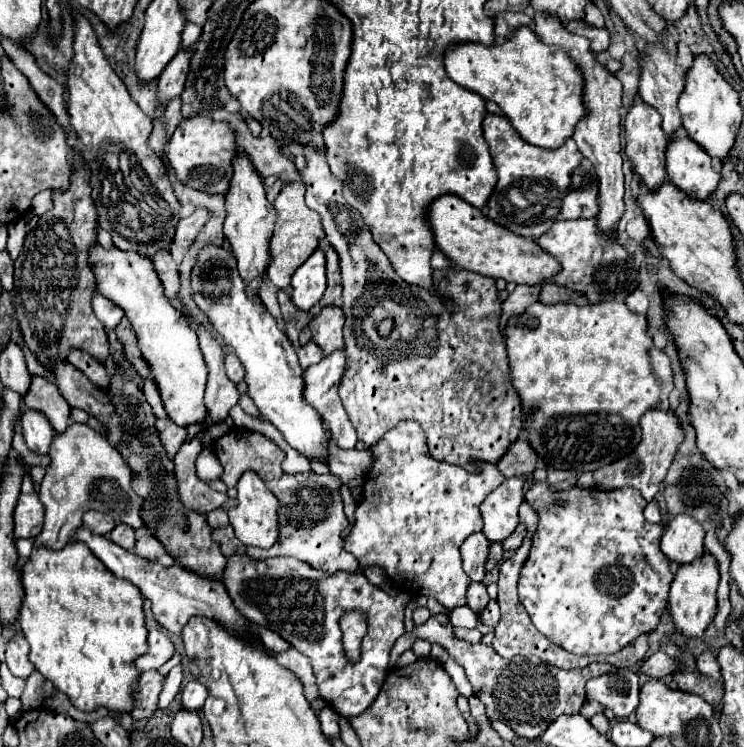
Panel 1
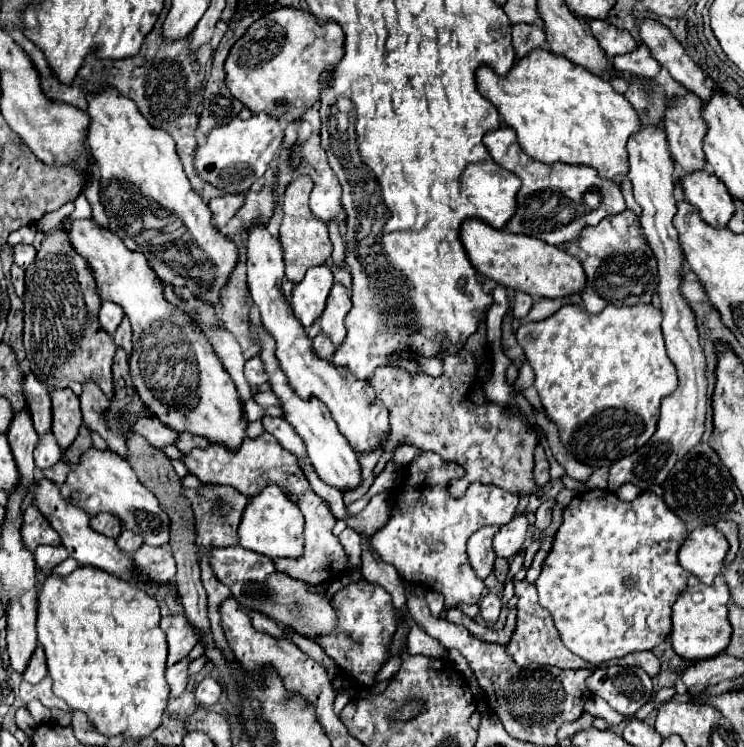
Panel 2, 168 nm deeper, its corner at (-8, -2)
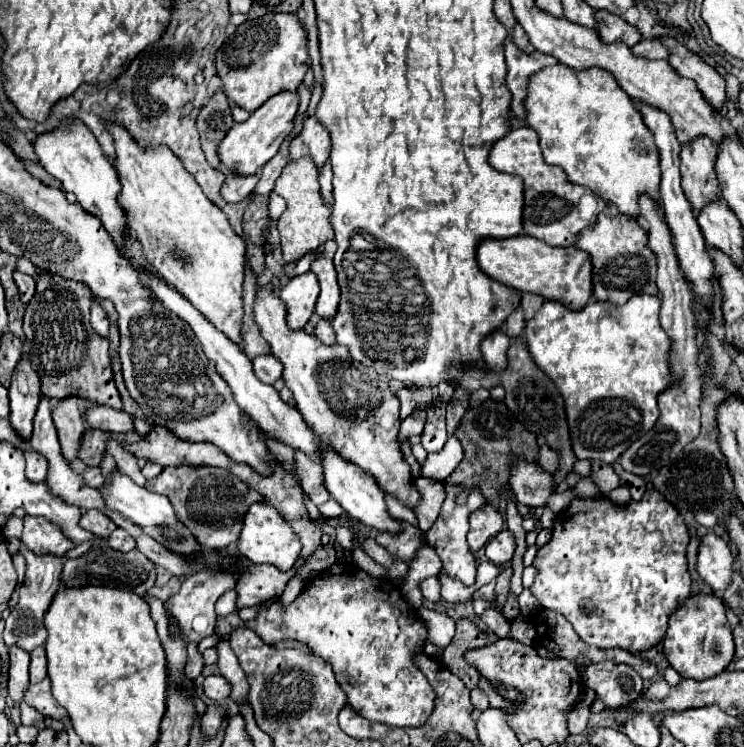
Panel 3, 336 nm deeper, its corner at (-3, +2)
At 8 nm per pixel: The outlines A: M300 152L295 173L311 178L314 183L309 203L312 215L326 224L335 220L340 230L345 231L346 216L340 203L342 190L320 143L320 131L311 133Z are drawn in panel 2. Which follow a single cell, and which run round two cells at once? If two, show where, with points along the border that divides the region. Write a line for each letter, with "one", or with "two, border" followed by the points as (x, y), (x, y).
A: one

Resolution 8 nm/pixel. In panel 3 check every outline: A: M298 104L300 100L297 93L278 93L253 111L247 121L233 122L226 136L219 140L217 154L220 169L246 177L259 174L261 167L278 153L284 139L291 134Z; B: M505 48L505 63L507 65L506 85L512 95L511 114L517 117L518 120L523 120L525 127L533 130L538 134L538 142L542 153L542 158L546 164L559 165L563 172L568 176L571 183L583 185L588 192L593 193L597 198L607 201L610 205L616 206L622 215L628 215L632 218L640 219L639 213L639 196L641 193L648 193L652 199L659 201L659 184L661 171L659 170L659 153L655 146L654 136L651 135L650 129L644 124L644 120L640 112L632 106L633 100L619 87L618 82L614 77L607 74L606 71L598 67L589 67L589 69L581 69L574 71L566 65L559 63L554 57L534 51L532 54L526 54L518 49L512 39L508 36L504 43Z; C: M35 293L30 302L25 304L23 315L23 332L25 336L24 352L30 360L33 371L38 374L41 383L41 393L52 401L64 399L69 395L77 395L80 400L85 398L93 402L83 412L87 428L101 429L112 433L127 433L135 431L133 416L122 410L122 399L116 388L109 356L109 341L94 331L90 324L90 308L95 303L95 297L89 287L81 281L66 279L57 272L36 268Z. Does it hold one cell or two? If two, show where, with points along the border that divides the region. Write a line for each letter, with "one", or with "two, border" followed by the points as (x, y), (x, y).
A: one
B: two, border (558, 63), (556, 62), (534, 71), (526, 80), (525, 95), (522, 99), (523, 119)
C: two, border (93, 404), (105, 404), (121, 410)

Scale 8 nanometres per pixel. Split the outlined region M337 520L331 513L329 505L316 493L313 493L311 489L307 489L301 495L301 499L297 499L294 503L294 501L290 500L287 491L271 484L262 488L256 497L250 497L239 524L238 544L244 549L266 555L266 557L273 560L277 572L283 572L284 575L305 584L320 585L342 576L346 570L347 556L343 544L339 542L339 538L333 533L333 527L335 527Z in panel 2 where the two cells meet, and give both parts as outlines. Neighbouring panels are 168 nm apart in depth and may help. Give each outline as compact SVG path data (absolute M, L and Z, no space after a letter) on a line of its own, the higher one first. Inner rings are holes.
M268 485L250 501L238 528L239 545L254 553L266 555L271 560L278 558L297 559L304 553L304 518L287 491L277 485Z
M307 489L301 499L295 501L297 507L301 510L304 518L304 553L297 559L278 558L273 560L275 570L283 572L291 578L301 581L305 584L320 585L326 581L330 582L345 573L347 556L343 549L343 544L333 533L333 527L338 520L329 509L329 505Z

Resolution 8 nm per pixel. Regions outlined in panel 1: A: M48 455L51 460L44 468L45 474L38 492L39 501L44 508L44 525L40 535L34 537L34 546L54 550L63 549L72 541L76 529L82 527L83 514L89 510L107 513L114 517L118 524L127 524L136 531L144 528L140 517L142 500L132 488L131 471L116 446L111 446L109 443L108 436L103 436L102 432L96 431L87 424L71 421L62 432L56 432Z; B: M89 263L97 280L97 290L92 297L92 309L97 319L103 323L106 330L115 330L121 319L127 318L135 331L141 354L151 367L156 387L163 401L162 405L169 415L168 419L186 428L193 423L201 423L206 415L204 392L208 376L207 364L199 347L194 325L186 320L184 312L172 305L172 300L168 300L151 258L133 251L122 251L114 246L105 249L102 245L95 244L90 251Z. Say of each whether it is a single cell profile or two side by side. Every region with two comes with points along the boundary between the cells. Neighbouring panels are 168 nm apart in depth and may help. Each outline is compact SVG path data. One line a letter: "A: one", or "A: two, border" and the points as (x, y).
A: one
B: two, border (96, 292), (102, 293), (112, 300), (122, 310), (124, 316)

